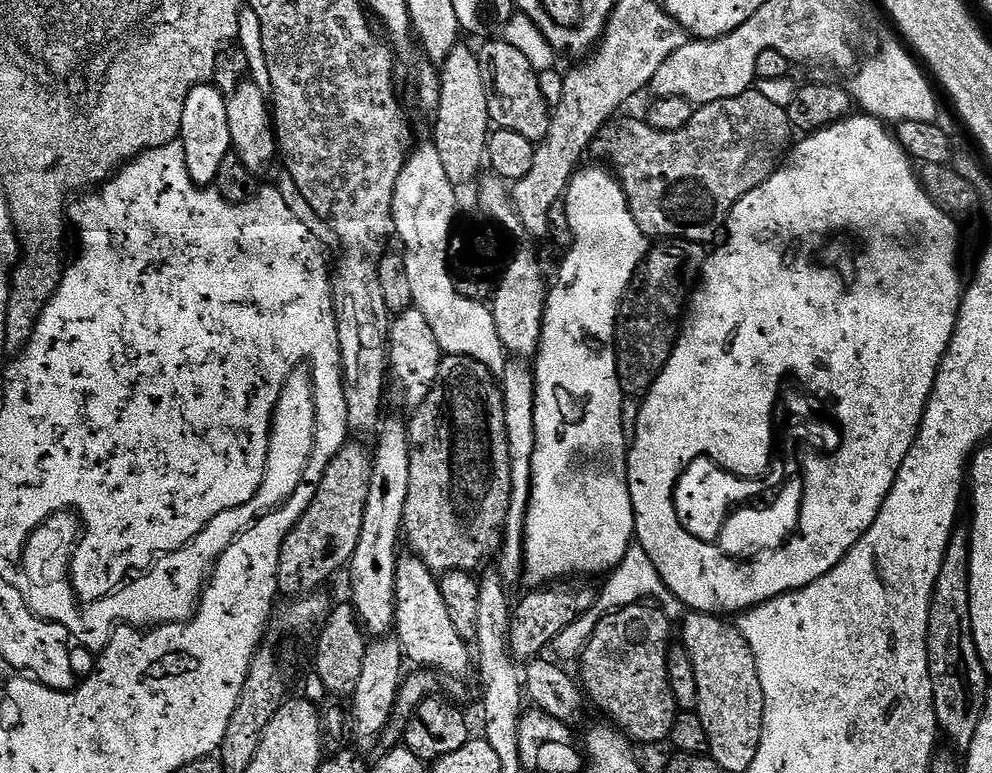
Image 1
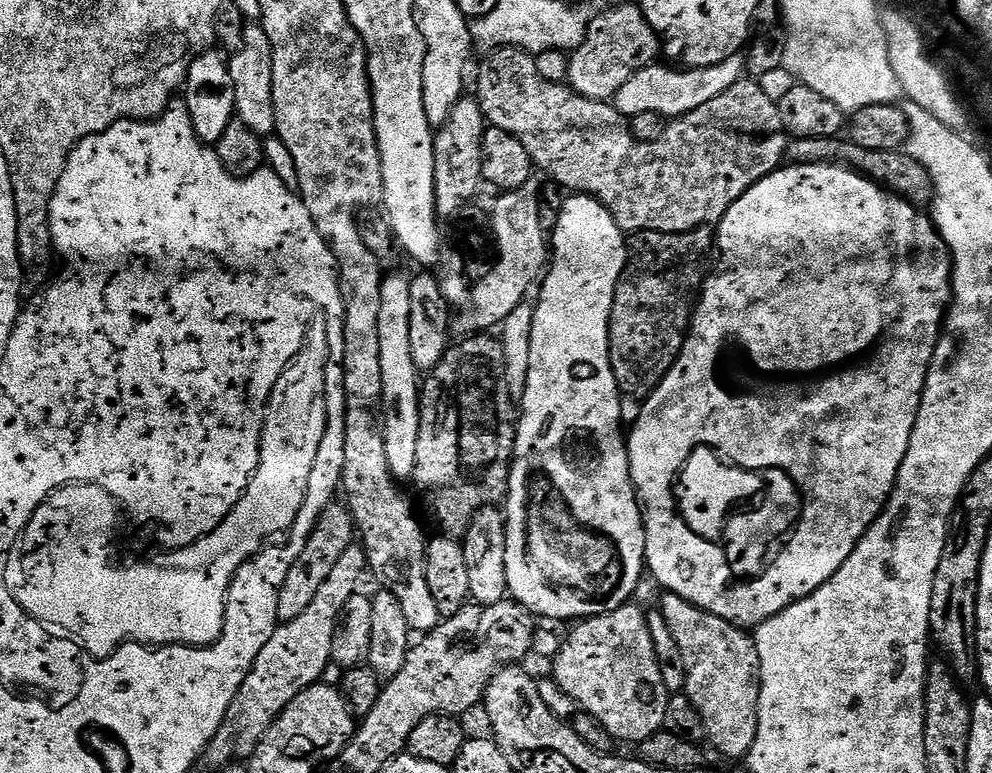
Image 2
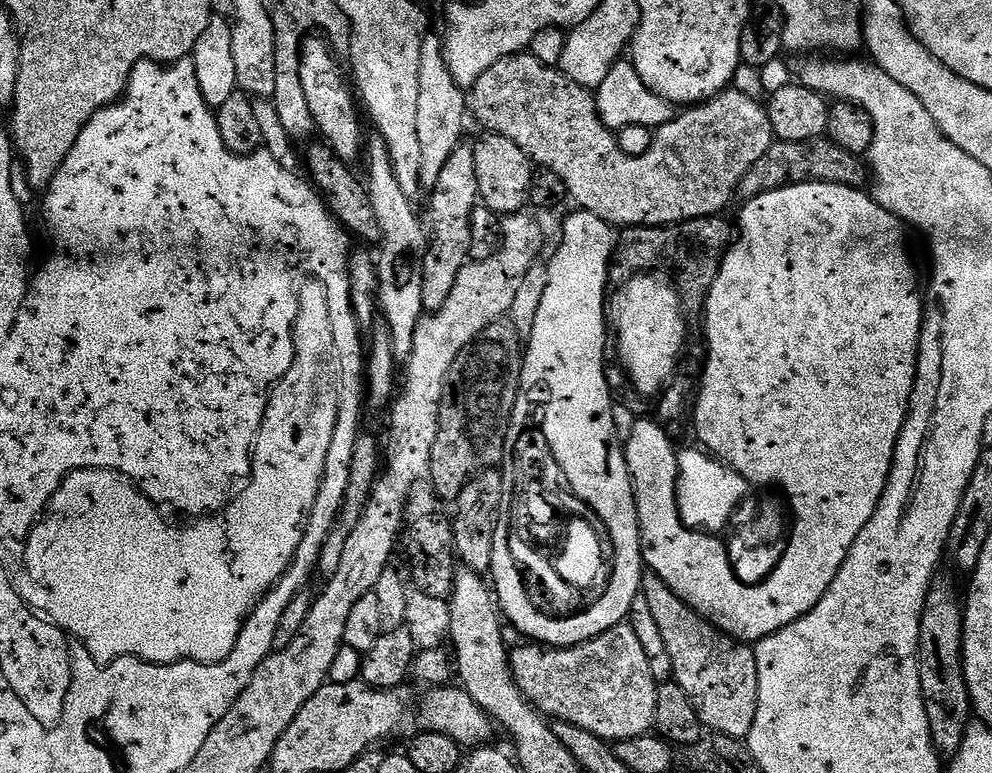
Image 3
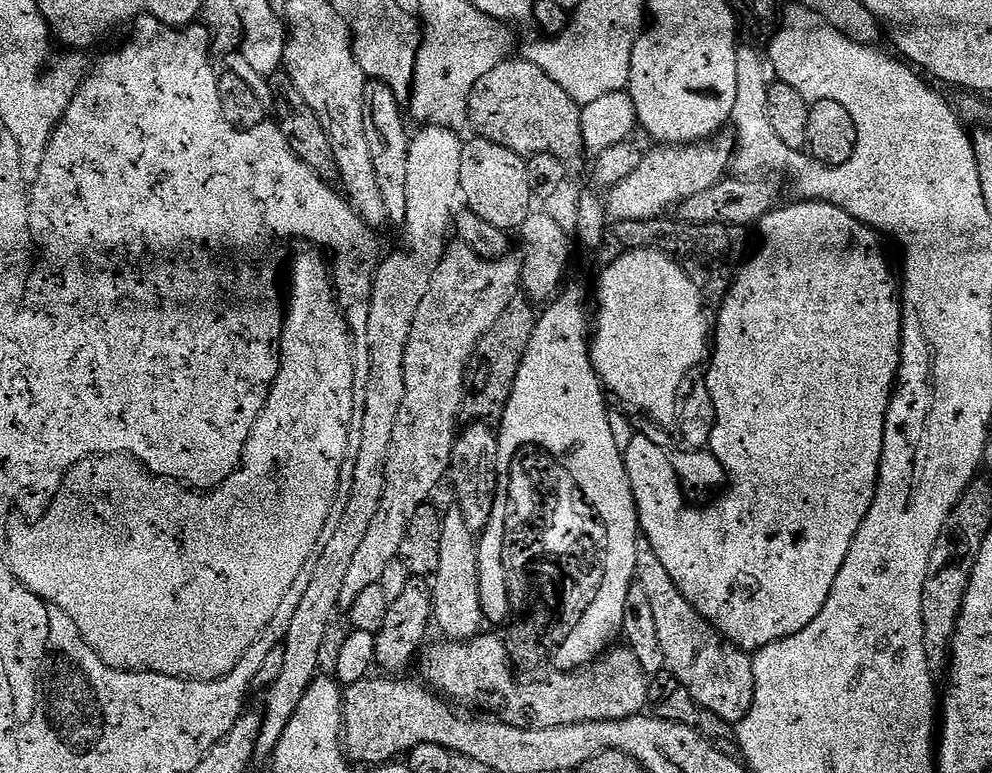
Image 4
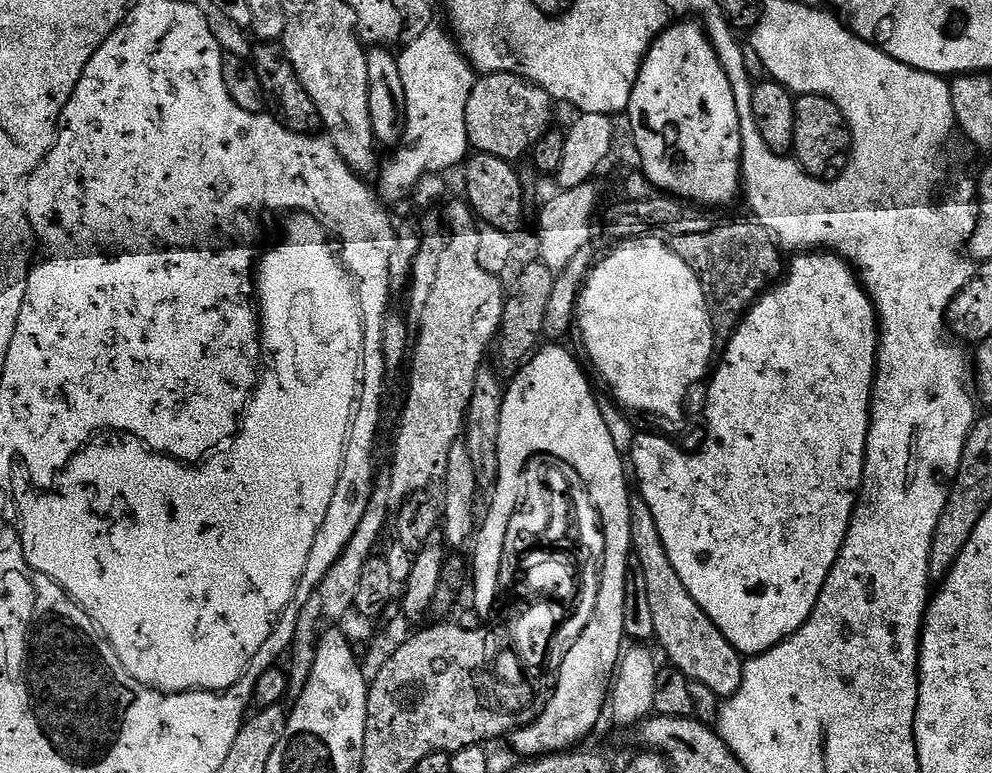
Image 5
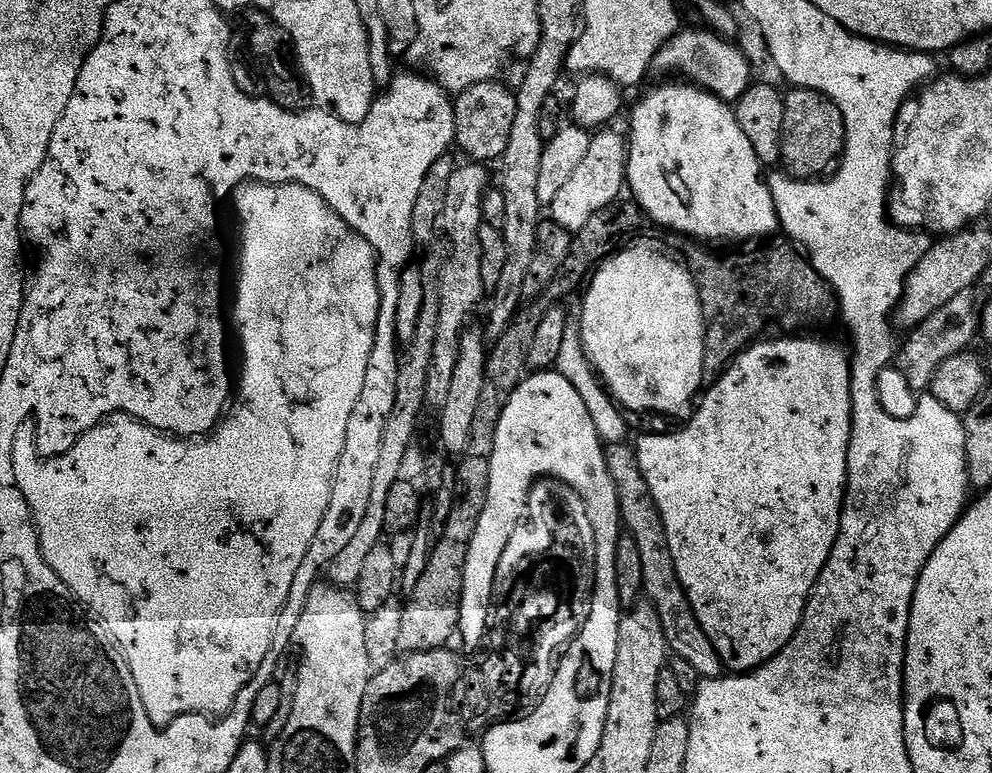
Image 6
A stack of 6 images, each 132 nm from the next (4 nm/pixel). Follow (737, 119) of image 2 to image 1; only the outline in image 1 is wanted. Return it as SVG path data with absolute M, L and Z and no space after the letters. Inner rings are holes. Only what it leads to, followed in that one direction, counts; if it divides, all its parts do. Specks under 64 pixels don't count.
M488 38L481 44L484 45L479 45L478 55L492 124L496 128L515 130L517 134L522 134L522 138L530 138L534 142L544 140L552 125L552 114L546 98L542 98L536 69L526 62L522 50L510 46L503 38ZM756 91L699 105L682 130L654 130L642 118L617 119L601 128L600 135L592 141L591 151L608 159L607 167L619 180L628 199L630 214L634 214L634 222L638 222L645 236L708 242L716 227L727 221L733 206L774 175L782 157L789 151L788 139L794 135L794 129L787 107L783 103L775 104L770 97Z

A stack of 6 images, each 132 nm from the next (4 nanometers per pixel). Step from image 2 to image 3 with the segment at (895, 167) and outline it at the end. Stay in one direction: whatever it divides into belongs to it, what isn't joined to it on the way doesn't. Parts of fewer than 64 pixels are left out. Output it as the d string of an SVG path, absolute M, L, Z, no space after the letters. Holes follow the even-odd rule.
M821 138L810 142L776 140L770 146L770 150L766 150L766 154L762 154L758 162L754 162L750 174L742 178L739 195L744 196L745 201L750 201L770 190L785 188L788 184L813 184L814 182L849 184L851 188L863 189L869 180L869 165L861 157L842 150L842 146L838 146L830 139Z

